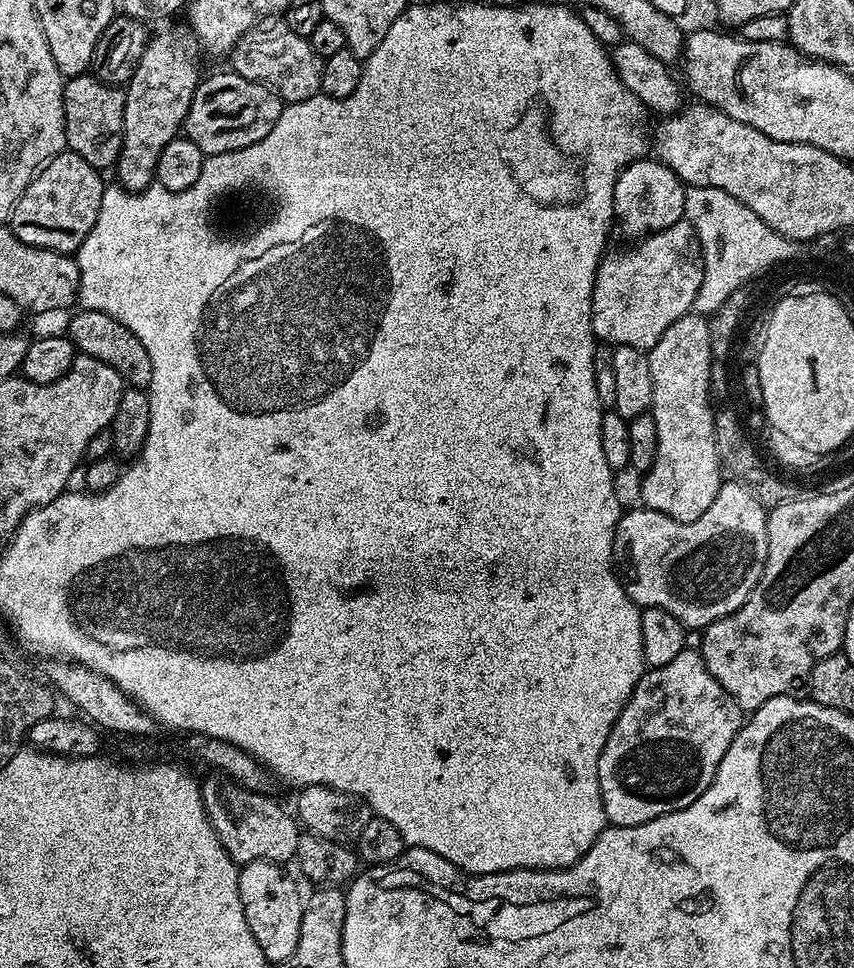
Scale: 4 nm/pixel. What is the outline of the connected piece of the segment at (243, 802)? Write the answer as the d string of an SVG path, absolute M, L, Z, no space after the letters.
M224 782L220 788L220 796L205 795L204 809L210 818L210 826L214 826L226 854L230 854L230 858L238 866L258 859L272 860L283 865L284 860L291 861L296 855L302 835L301 825L289 809L288 813L282 805L275 804L270 797L256 791Z

